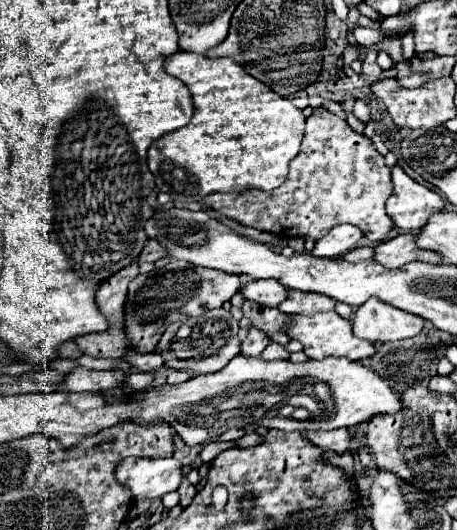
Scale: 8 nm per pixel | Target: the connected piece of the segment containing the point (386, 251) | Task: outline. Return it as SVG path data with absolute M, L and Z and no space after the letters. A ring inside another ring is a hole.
M401 233L393 239L381 241L379 245L373 247L373 251L375 251L373 259L387 269L399 269L401 265L411 263L411 261L423 261L423 263L439 263L441 261L437 253L419 249L415 245L411 233Z

